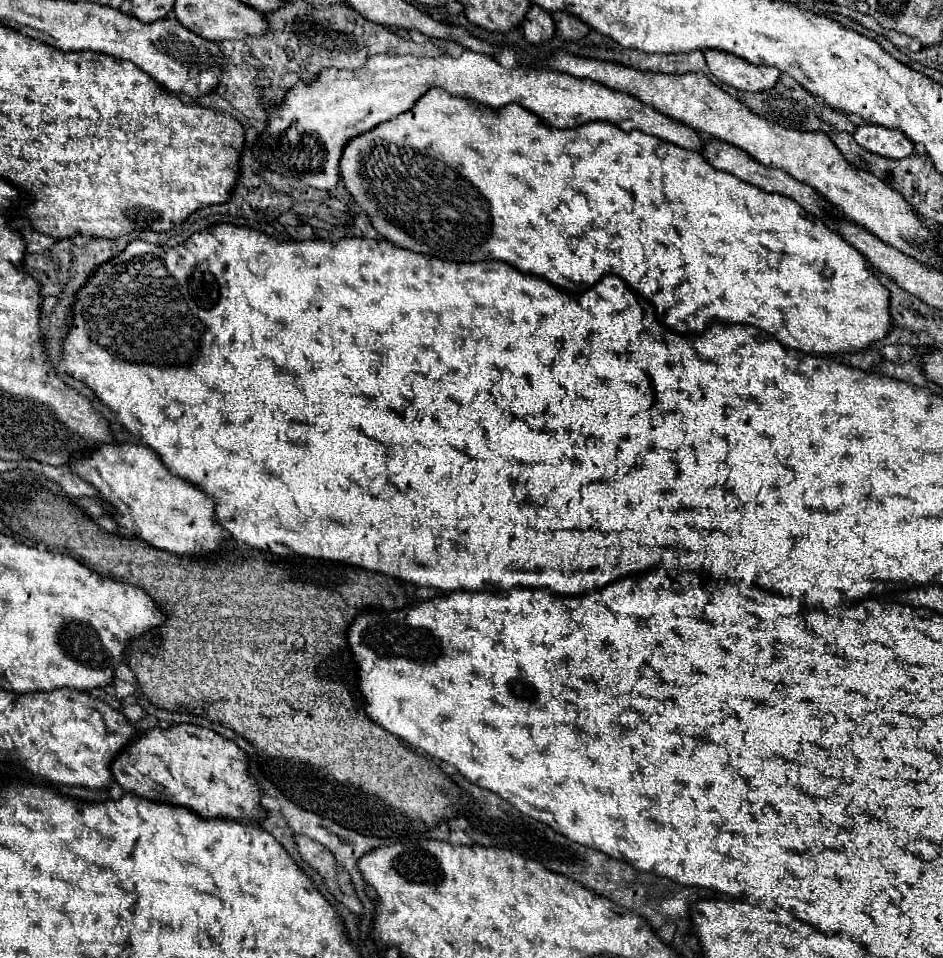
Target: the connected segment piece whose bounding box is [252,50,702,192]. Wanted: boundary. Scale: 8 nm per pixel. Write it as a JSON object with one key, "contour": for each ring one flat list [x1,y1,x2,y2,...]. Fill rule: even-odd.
{"contour":[[464,50,458,58,446,56,448,54,436,58,376,54,370,56,358,70,326,68,312,84,296,84,296,88,290,88,276,106,272,106,268,98,262,98,268,126,258,136,252,156,266,170,282,176,292,174,292,178,306,186,330,192,336,188,340,178,338,162,346,142,372,130,376,124,410,110,414,102,434,86,444,88,448,94,476,100,478,104,494,110,508,104,520,104,556,128,576,128,586,122,604,120,616,124,624,132,640,130,686,150,702,148,702,140,692,128,660,114,630,94,614,92,594,80,576,78,558,70,538,70,532,66,508,70,492,56,472,50]]}

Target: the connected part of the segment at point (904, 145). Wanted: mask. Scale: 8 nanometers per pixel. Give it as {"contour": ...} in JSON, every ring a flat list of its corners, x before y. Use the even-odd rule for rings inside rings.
{"contour":[[874,124,856,128,854,140,864,150,882,158,890,158,890,160,902,160,910,156,914,150,914,144,902,132,890,130,884,126,874,126]]}

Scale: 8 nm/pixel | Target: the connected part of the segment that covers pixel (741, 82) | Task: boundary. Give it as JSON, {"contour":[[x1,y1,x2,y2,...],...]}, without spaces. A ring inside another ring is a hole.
{"contour":[[706,50,706,64,710,72,722,82,740,92,764,92,780,78,778,68,754,66,738,56,720,50]]}

